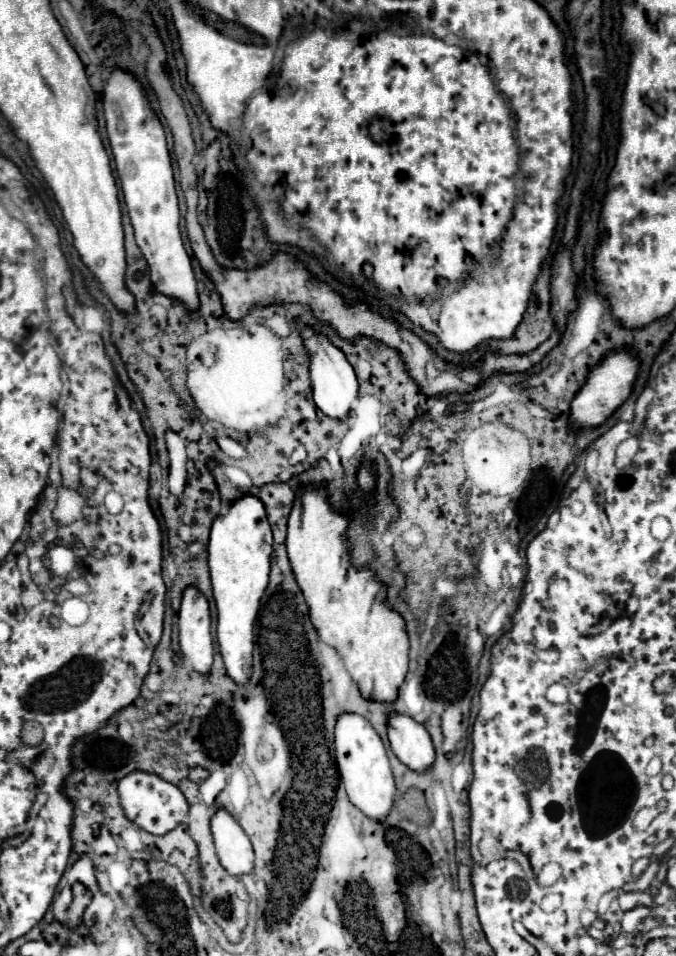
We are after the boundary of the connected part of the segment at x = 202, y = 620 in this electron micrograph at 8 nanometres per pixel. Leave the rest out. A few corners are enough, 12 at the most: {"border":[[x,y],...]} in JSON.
{"border":[[194,585],[178,619],[182,655],[208,673],[214,655],[210,605]]}

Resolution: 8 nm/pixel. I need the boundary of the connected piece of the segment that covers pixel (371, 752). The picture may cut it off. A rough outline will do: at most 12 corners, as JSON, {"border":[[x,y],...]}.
{"border":[[340,713],[334,751],[348,799],[384,819],[396,787],[382,739]]}

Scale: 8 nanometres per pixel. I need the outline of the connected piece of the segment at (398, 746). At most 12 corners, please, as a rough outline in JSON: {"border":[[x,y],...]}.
{"border":[[388,713],[388,739],[396,757],[414,771],[434,763],[424,725]]}

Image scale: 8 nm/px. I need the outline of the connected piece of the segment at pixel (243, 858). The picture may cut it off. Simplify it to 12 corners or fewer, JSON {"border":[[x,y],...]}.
{"border":[[224,807],[212,815],[222,867],[252,873],[254,851],[240,823]]}

